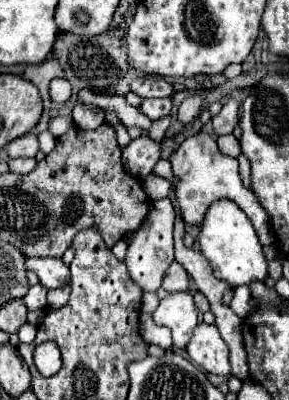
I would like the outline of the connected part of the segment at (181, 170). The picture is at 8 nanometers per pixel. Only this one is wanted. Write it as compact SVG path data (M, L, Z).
M199 132L195 136L189 136L179 148L177 152L171 154L171 166L173 166L173 174L179 178L179 184L175 186L175 194L177 194L177 210L181 212L183 220L191 226L201 226L205 212L209 210L209 206L217 200L231 200L235 202L251 220L259 242L263 246L273 242L271 236L271 226L269 226L269 216L267 212L257 204L255 194L243 186L241 176L239 176L239 168L237 168L237 160L231 156L221 154L219 156L219 148L217 142L207 134L207 132Z

